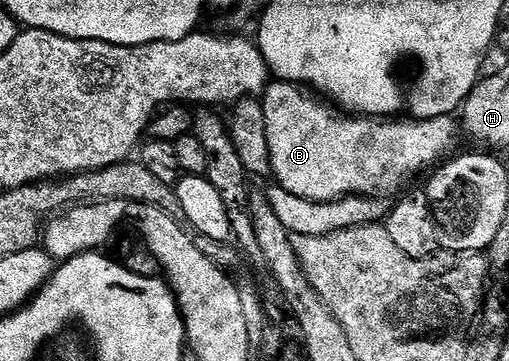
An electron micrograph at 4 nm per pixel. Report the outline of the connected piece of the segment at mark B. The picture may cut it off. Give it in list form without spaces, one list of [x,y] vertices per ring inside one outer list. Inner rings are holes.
[[[279,79],[269,80],[259,102],[266,125],[266,147],[269,149],[271,176],[275,184],[290,191],[290,195],[302,195],[302,199],[311,201],[337,201],[343,197],[384,199],[389,196],[387,193],[399,194],[405,188],[403,185],[415,173],[428,168],[431,170],[437,162],[453,152],[451,149],[456,141],[456,129],[458,133],[457,122],[455,125],[451,116],[435,117],[429,121],[396,121],[400,119],[345,115],[319,96],[313,95],[307,88]]]

